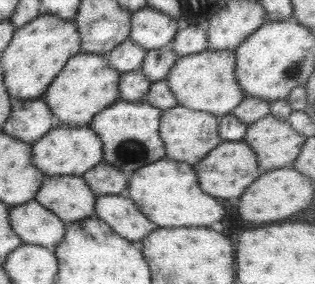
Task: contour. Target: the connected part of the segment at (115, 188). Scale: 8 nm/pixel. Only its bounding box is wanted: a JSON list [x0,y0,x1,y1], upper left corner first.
[81,162,129,195]

